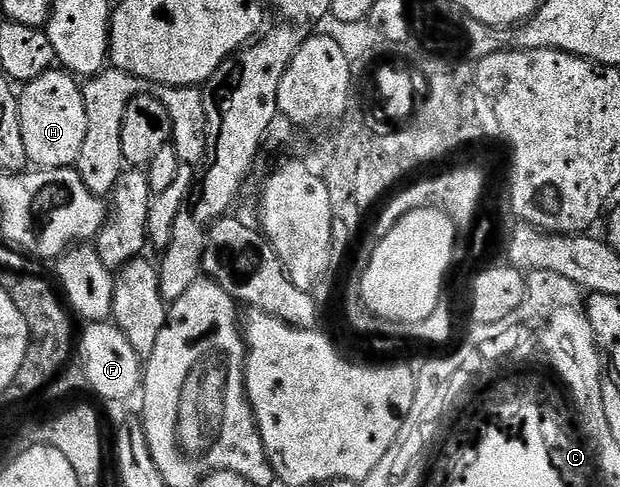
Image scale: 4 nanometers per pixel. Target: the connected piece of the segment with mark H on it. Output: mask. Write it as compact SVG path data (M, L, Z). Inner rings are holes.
M52 69L26 84L18 96L21 137L25 140L28 164L39 169L75 167L85 146L85 133L89 129L80 80L66 69Z

